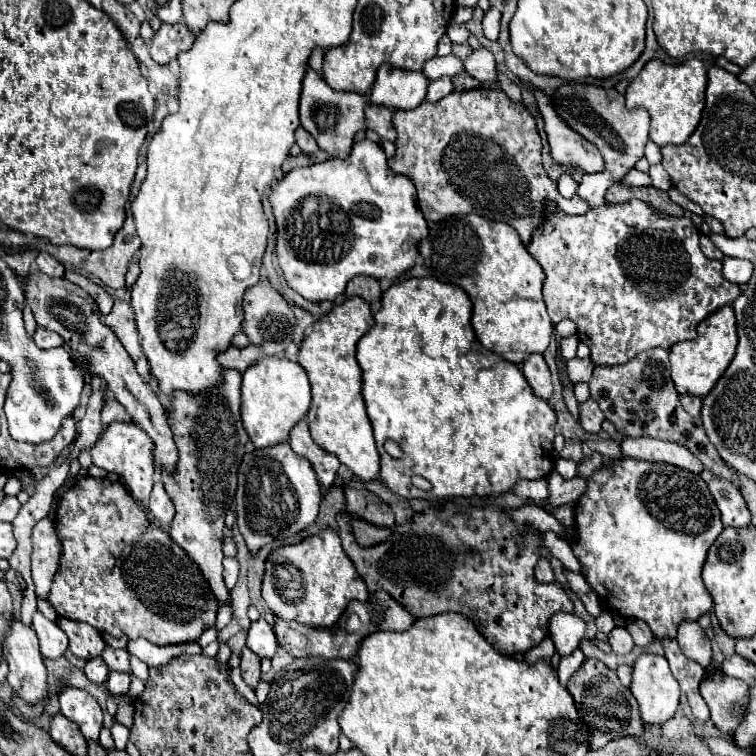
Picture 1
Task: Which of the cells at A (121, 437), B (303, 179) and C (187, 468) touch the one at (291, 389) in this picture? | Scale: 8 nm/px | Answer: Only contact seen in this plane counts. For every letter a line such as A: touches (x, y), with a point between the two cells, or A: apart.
A: apart
B: apart
C: touches (240, 409)

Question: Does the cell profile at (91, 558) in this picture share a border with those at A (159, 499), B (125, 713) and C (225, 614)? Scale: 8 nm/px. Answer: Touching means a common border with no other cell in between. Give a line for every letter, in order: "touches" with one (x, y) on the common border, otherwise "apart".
A: touches (154, 520)
B: apart
C: touches (215, 617)

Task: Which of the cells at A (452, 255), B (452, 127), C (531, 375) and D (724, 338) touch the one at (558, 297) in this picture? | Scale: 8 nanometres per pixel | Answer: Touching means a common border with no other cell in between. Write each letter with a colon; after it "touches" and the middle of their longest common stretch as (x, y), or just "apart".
A: touches (542, 282)
B: touches (573, 215)
C: apart
D: touches (698, 324)

